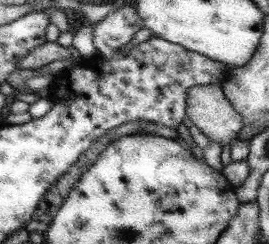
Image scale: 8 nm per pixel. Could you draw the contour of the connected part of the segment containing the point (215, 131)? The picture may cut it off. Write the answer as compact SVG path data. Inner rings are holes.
M221 84L218 85L196 85L191 86L187 91L186 114L192 121L193 127L198 127L208 139L222 145L232 144L236 140L236 135L242 131L244 121L223 94Z

